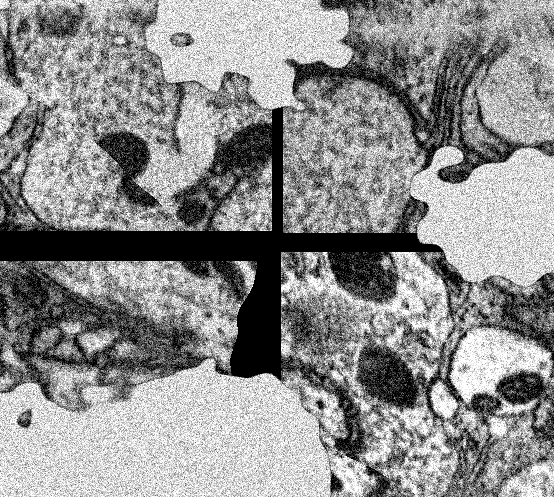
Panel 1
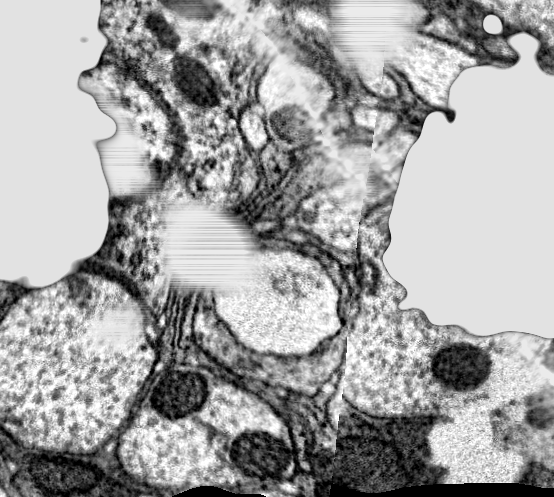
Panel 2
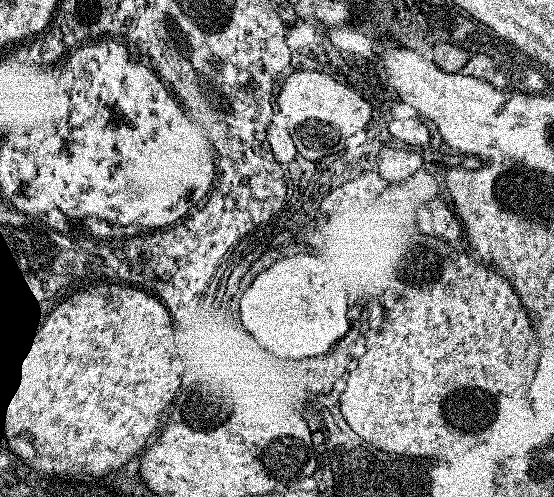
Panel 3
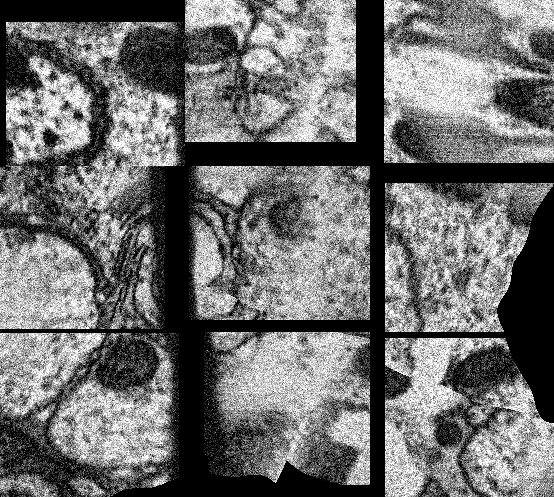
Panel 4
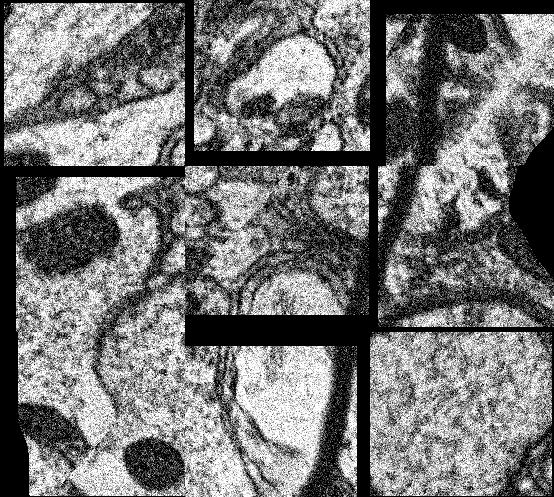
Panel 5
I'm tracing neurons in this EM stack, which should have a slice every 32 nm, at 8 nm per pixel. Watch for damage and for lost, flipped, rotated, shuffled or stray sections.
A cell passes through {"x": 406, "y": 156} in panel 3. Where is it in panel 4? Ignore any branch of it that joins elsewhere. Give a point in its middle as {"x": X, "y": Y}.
{"x": 263, "y": 110}

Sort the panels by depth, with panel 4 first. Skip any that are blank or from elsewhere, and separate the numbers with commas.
4, 1, 5, 2, 3

